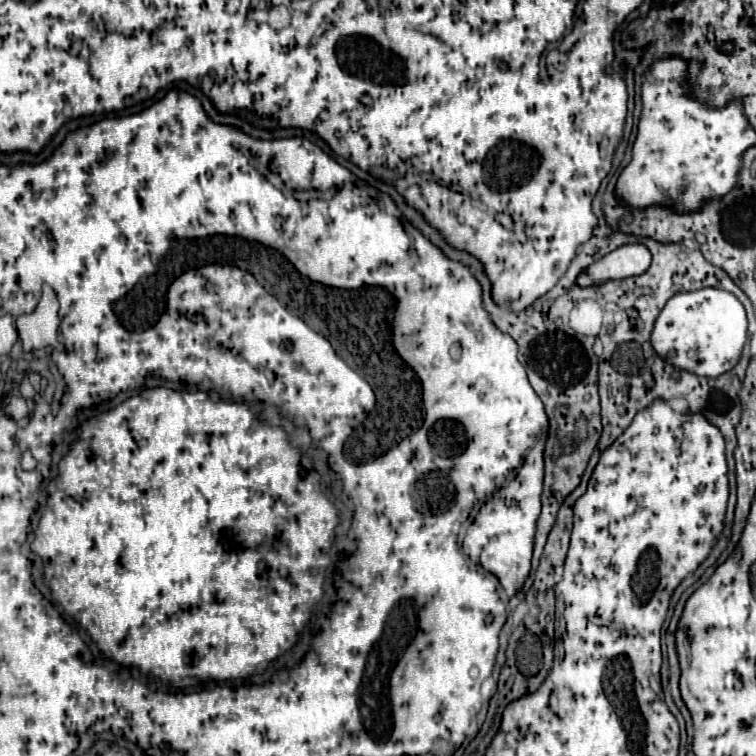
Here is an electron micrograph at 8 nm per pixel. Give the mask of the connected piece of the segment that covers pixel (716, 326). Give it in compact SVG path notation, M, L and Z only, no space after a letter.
M721 288L675 294L661 310L651 334L651 344L665 362L707 378L717 378L731 370L739 362L745 340L745 308L731 292Z

